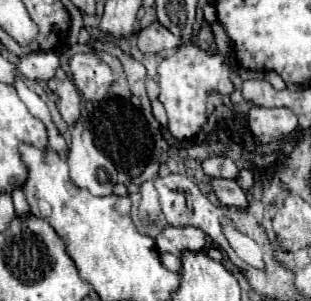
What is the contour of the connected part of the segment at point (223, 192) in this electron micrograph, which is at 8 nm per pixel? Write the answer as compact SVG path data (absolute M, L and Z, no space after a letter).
M215 178L215 180L211 180L211 186L223 206L237 208L237 210L249 210L249 200L235 180Z

